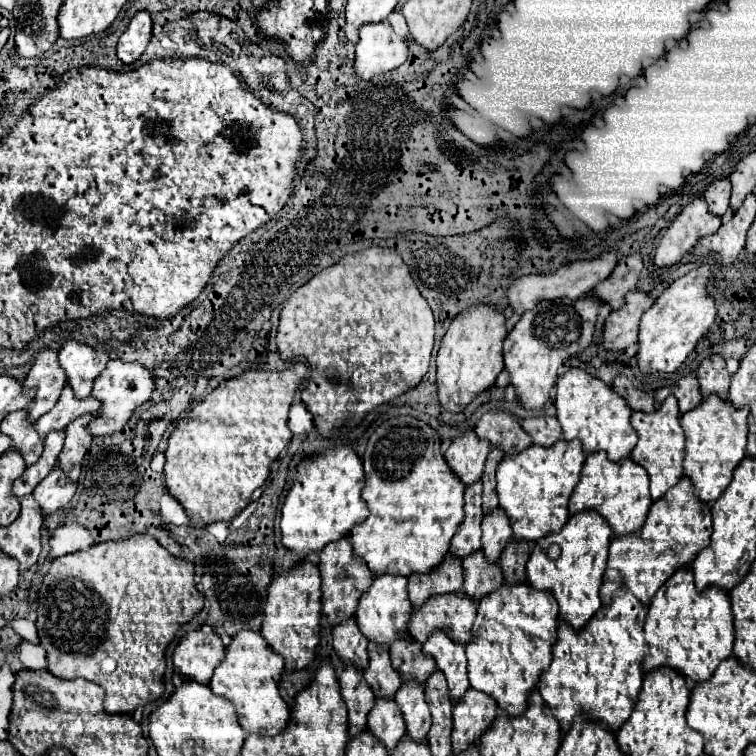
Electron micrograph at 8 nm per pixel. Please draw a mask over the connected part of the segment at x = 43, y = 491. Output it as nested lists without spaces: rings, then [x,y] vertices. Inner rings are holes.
[[[58,467],[50,471],[46,479],[40,481],[40,485],[34,489],[34,499],[40,505],[42,515],[50,515],[62,507],[66,507],[76,491],[76,483],[72,483]]]

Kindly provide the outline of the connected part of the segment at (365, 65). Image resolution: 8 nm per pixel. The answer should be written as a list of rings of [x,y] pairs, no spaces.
[[[370,23],[360,27],[360,41],[356,43],[354,71],[358,79],[370,81],[372,77],[394,71],[406,61],[408,45],[382,23]]]

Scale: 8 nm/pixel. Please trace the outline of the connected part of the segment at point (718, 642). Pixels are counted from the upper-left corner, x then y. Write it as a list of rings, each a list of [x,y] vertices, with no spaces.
[[[682,565],[674,575],[658,589],[648,605],[646,615],[646,643],[648,653],[642,661],[642,669],[672,667],[694,683],[710,679],[714,669],[732,653],[734,645],[734,615],[728,591],[722,587],[706,587],[702,591],[694,585],[694,575],[688,565]]]

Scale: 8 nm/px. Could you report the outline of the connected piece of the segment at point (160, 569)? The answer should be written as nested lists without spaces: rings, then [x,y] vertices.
[[[150,535],[102,541],[88,549],[54,559],[38,591],[36,609],[36,629],[40,645],[46,649],[48,671],[60,679],[84,677],[100,685],[106,691],[104,709],[108,713],[132,713],[136,707],[158,699],[164,693],[164,651],[174,639],[178,627],[190,621],[204,605],[204,597],[194,583],[194,567],[192,561],[170,555]]]

